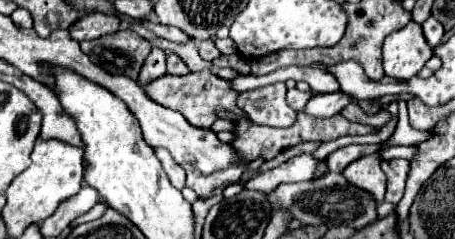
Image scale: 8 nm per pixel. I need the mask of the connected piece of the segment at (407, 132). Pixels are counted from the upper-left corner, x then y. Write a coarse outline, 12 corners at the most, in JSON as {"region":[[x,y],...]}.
{"region":[[398,101],[398,127],[388,143],[412,145],[428,139],[426,131],[408,125],[406,101]]}

